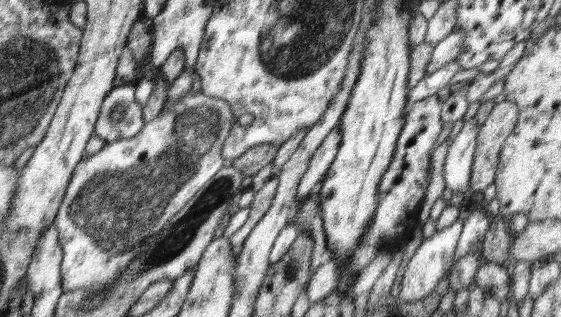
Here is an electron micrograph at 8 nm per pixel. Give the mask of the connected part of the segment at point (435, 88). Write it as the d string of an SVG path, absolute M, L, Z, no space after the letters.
M456 58L452 62L438 68L433 73L425 74L418 84L415 84L407 94L408 107L412 106L417 100L428 98L429 96L445 94L448 81L462 68L459 60Z

